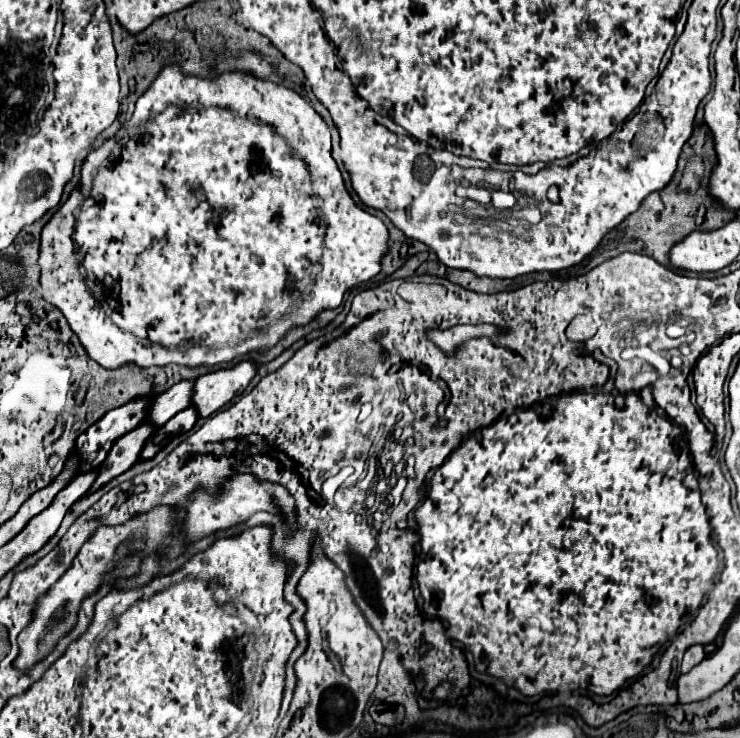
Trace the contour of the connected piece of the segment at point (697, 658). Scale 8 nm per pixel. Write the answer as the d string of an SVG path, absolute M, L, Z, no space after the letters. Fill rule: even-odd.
M693 644L685 650L685 656L683 656L683 662L681 662L681 672L689 672L695 664L699 664L701 660L705 658L705 652L703 652L703 646L699 644Z

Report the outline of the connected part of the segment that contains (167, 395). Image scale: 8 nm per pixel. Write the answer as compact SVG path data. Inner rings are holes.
M183 380L179 384L173 384L169 390L153 398L151 410L147 420L153 422L157 428L161 428L169 418L173 418L177 412L191 406L193 398L193 384L195 380Z

